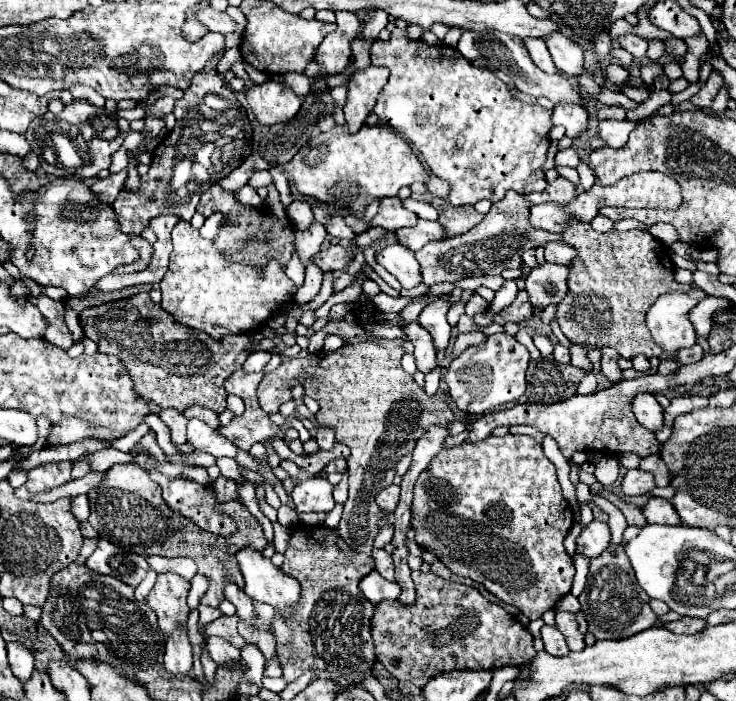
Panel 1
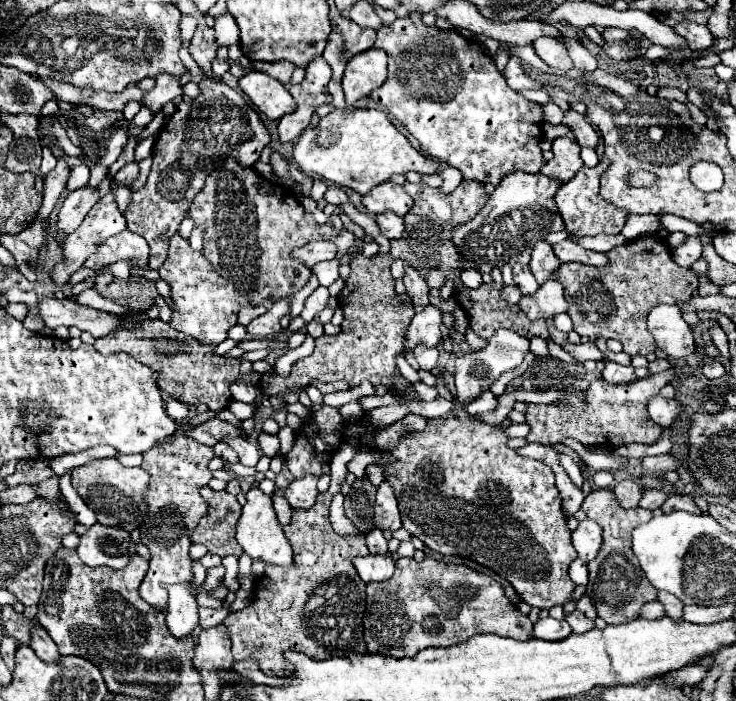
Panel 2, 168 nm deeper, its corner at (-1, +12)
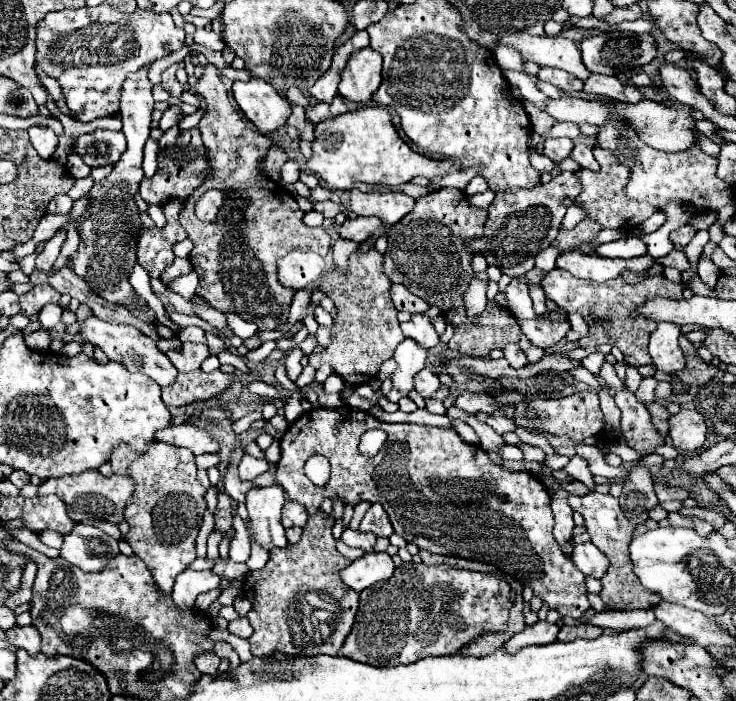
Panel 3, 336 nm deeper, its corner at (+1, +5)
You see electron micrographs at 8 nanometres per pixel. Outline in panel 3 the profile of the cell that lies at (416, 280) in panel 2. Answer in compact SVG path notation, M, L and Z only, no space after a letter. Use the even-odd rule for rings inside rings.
M420 313L412 315L410 321L402 323L402 333L404 333L404 337L420 343L420 347L424 347L424 349L432 349L440 341L440 337L434 331L430 319L420 315Z

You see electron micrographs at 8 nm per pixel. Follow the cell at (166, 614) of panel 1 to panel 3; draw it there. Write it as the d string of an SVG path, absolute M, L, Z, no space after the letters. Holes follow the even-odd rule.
M158 441L140 455L126 443L118 443L112 451L110 465L116 475L134 479L134 493L124 509L124 519L130 525L126 541L134 555L146 563L160 591L170 593L176 575L196 559L196 535L206 511L206 489L196 479L194 455L188 449Z

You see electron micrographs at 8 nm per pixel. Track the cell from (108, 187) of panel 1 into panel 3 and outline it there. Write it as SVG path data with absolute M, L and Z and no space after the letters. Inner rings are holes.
M60 231L60 233L56 233L52 239L46 241L44 249L42 249L42 251L38 253L38 257L36 257L36 271L46 273L46 271L52 269L56 257L58 257L58 253L60 253L60 247L62 247L64 239L66 239L66 231Z

